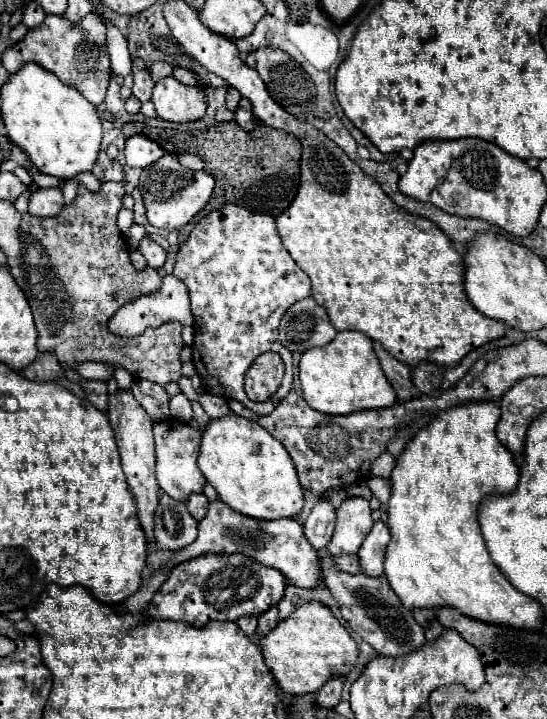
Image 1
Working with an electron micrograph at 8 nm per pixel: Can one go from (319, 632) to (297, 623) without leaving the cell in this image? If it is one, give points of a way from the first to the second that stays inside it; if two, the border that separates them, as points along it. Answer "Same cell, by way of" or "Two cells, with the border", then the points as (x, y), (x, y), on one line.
Same cell, by way of (304, 632)

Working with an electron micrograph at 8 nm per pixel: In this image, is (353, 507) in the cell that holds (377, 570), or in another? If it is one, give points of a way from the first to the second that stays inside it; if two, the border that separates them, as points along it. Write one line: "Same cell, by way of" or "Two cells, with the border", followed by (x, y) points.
Two cells, with the border (357, 555), (357, 552), (359, 551), (359, 548), (361, 547), (363, 540), (365, 540), (367, 534), (369, 534), (371, 528), (374, 526), (374, 522)

